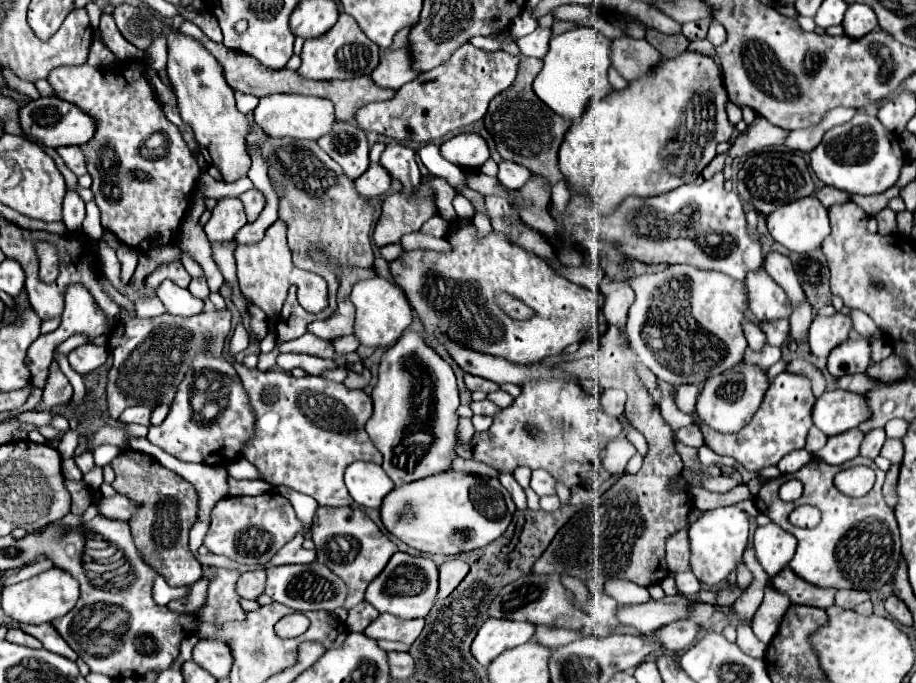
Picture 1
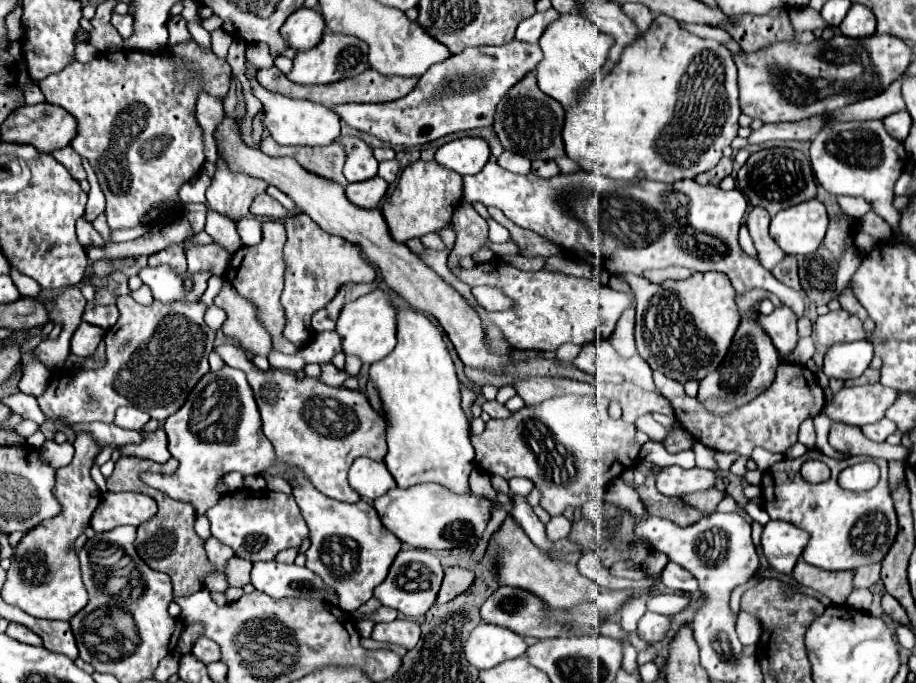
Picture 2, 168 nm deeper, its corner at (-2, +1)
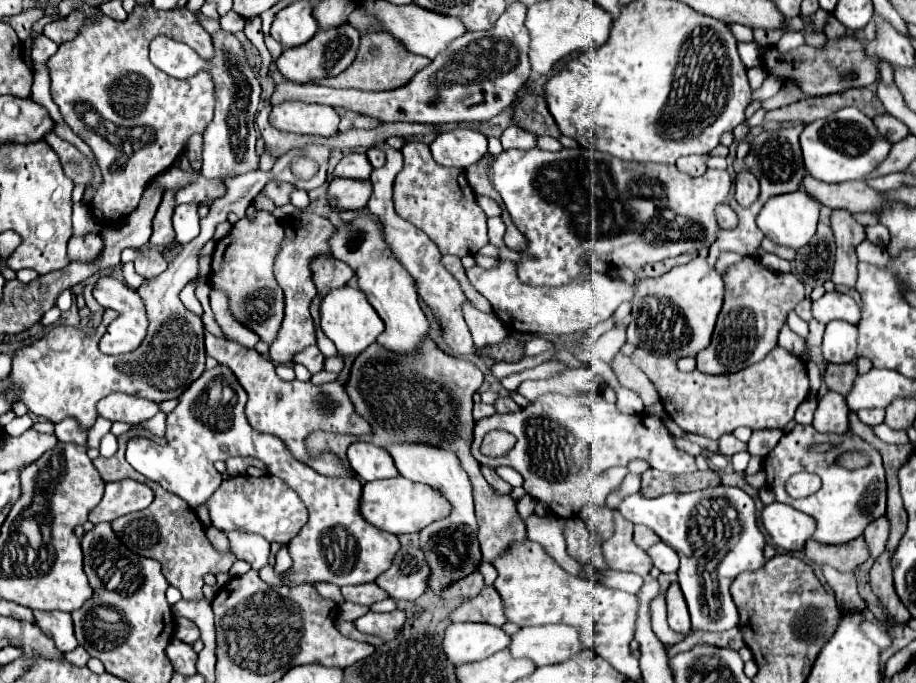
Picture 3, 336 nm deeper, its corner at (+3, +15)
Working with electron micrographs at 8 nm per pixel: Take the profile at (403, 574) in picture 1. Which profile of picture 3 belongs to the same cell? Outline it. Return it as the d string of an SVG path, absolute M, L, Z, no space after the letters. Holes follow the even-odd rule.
M403 545L393 557L393 565L381 573L375 583L393 599L415 601L425 593L429 575L431 569L423 551L419 547Z

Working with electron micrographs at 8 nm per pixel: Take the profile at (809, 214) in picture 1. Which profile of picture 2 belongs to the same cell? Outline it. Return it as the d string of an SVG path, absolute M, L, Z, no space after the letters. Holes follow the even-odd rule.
M810 199L780 211L770 221L770 235L788 255L814 253L828 229L826 207L818 199Z

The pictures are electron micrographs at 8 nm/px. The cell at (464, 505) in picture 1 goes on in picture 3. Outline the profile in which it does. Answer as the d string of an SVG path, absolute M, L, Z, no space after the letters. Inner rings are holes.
M405 477L395 479L379 479L363 485L361 495L361 513L363 517L379 527L381 531L403 535L403 533L419 533L423 527L445 519L451 513L451 503L445 499L445 495L439 489L431 489L429 485L407 481Z

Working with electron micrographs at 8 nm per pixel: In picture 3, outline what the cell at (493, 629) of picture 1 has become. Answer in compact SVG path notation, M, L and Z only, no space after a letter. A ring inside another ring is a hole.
M451 623L443 639L443 649L449 661L463 665L481 661L509 647L509 643L511 637L501 627L489 623Z

